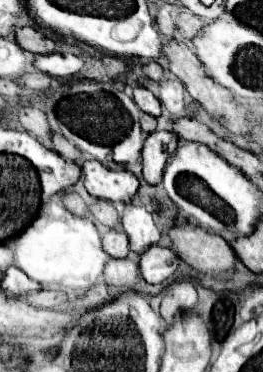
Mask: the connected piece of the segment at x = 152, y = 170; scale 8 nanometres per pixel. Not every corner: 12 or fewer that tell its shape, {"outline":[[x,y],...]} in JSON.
{"outline":[[171,131],[145,139],[143,177],[159,185],[167,157],[175,151]]}

